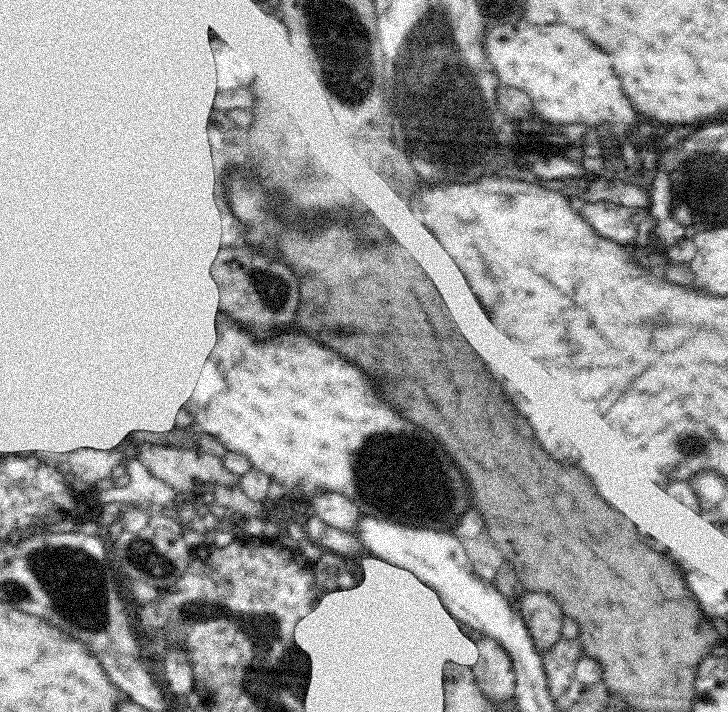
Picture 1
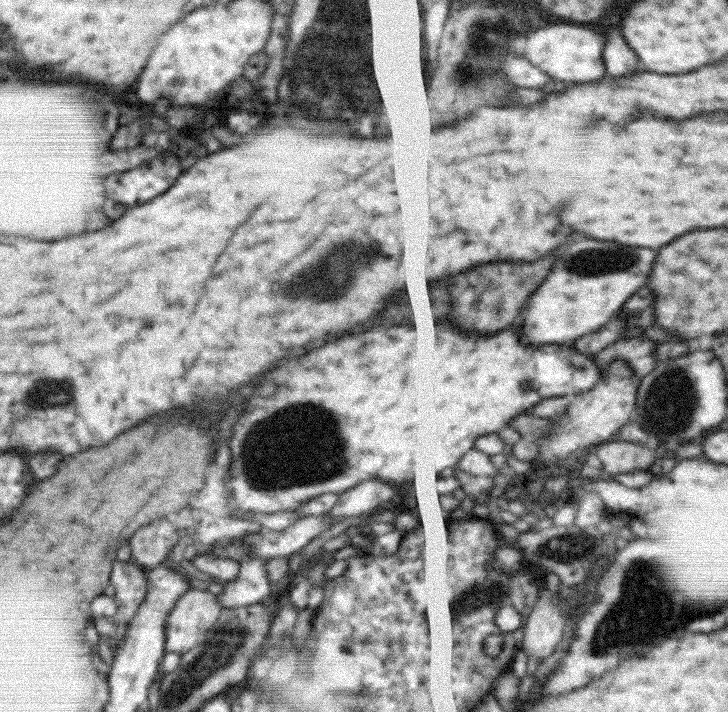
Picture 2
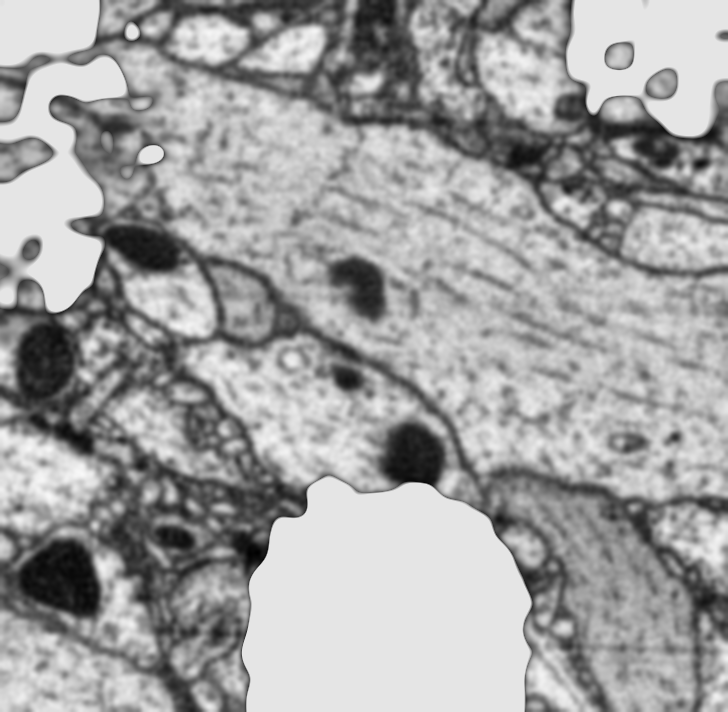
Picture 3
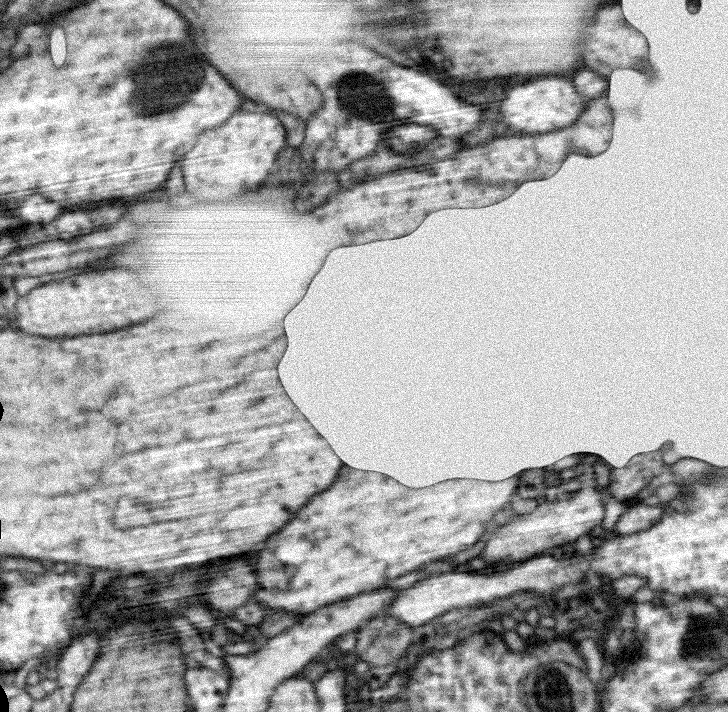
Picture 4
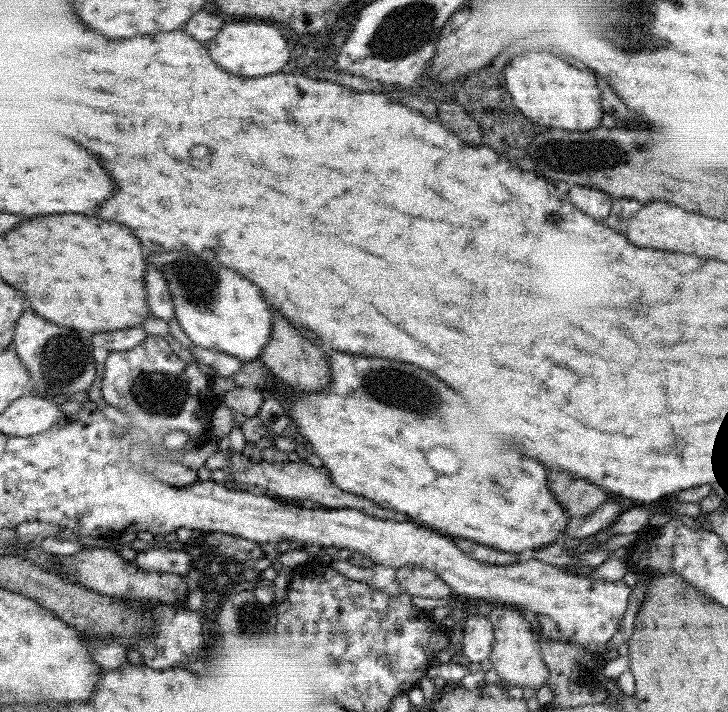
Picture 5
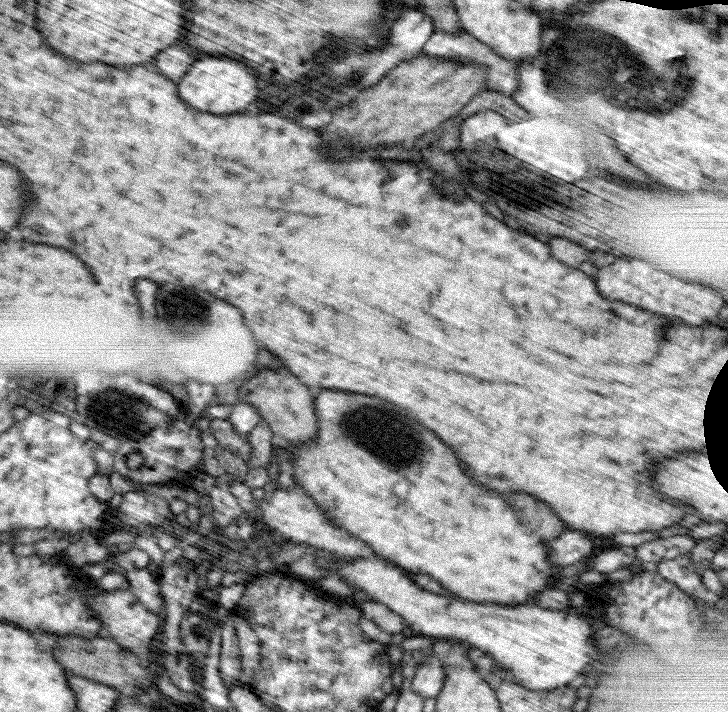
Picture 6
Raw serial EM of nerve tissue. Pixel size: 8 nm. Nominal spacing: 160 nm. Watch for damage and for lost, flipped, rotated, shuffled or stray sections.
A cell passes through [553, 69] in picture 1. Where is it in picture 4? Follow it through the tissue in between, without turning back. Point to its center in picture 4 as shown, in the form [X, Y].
[232, 159]

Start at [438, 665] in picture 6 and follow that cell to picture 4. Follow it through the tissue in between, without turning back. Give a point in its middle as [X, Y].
[329, 687]

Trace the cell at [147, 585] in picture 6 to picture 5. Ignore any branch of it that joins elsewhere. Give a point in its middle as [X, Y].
[162, 560]

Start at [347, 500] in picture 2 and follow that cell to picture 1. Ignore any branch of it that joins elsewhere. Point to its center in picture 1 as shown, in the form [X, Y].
[335, 509]

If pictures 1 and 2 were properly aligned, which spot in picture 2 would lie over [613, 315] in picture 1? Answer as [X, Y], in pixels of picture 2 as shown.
[150, 278]

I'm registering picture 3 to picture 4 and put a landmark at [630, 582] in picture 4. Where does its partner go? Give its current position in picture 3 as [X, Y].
[139, 519]

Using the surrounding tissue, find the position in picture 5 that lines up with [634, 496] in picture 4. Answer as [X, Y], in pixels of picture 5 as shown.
[160, 442]

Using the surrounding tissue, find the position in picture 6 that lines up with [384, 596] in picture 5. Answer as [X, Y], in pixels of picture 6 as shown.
[335, 628]

